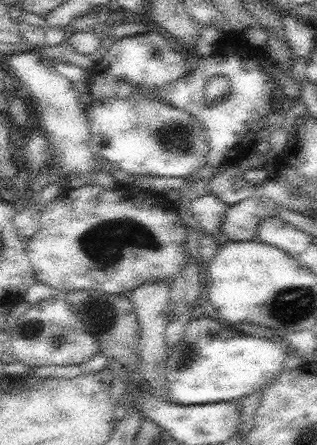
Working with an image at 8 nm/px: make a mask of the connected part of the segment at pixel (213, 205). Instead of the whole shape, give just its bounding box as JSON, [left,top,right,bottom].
[190,193,229,237]

